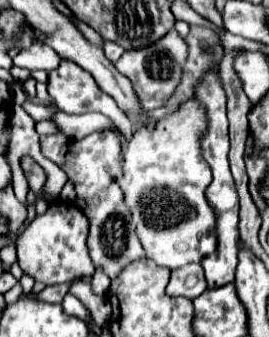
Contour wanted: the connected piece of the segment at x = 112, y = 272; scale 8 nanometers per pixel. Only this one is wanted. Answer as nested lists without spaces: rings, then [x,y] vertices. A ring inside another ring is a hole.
[[[111,130],[96,131],[80,139],[72,141],[64,133],[52,133],[40,139],[42,153],[50,161],[54,161],[74,183],[76,195],[84,201],[84,215],[88,217],[88,249],[90,259],[96,269],[102,269],[110,279],[116,279],[124,267],[134,261],[146,257],[144,247],[136,235],[136,225],[132,221],[132,213],[124,203],[124,193],[120,189],[122,177],[122,149],[120,139]]]

